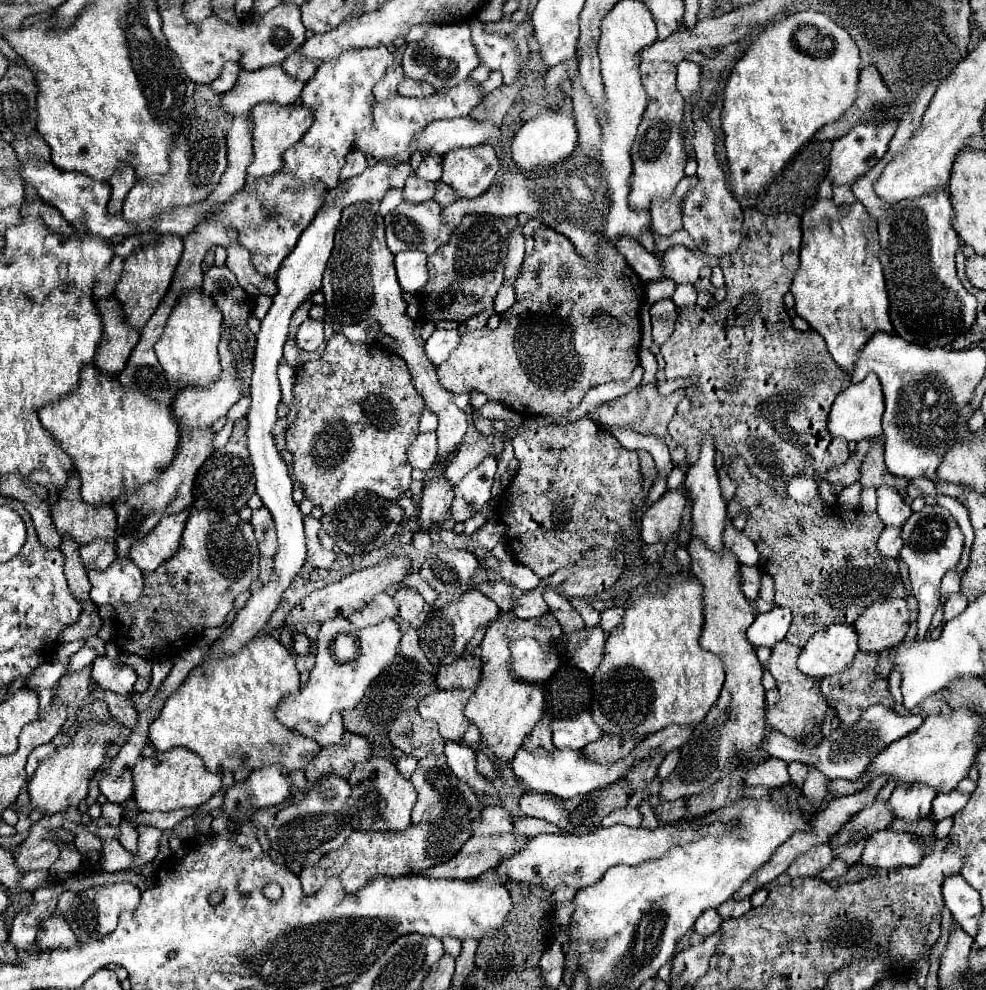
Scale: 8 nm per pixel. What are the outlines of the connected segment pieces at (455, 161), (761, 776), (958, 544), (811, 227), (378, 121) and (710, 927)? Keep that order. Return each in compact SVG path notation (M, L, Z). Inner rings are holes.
M454 148L442 156L442 182L452 186L460 198L476 198L486 192L500 168L494 148Z
M768 758L764 764L748 770L746 784L748 786L764 786L764 788L782 788L790 784L788 764L780 758Z
M938 504L924 506L920 512L912 512L912 516L902 526L902 540L904 548L900 550L900 558L906 562L914 598L918 600L918 638L922 638L930 626L932 614L936 606L940 604L940 582L948 570L952 570L962 554L964 548L964 536L960 532L960 526L950 516L950 512Z
M830 200L816 202L804 216L802 216L802 250L800 250L800 268L794 276L790 292L796 300L796 314L802 316L810 328L814 328L824 340L834 358L834 362L844 370L852 372L856 358L868 338L874 332L894 332L890 322L890 302L886 294L884 272L880 264L880 244L876 232L876 220L870 218L866 208L860 202L842 204L836 208Z
M466 80L450 90L438 90L428 98L406 98L396 96L386 102L374 104L374 128L368 134L360 134L354 142L358 150L364 154L372 154L376 160L390 160L394 164L408 162L410 160L410 142L418 136L418 130L422 130L426 124L442 118L458 118L468 116L470 110L480 104L484 94L478 90L478 84Z
M706 910L706 912L700 914L700 918L696 920L694 930L696 930L698 934L702 934L702 936L710 936L710 934L714 934L714 932L720 928L720 924L722 924L720 914L718 914L716 910Z

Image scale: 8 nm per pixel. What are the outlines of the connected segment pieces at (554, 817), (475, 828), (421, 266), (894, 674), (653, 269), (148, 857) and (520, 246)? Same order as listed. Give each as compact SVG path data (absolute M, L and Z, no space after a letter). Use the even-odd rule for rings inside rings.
M528 792L520 796L518 802L520 810L526 816L534 816L534 818L544 818L560 828L564 828L566 832L572 832L574 826L568 822L568 814L562 806L562 802L556 796L550 794L538 794L538 792Z
M488 806L470 822L474 836L502 836L512 832L512 814L502 806Z
M412 250L402 252L394 258L396 262L396 274L402 290L406 292L418 292L428 282L428 270L426 270L426 254Z
M892 670L890 672L890 677L888 679L889 682L889 690L892 694L896 703L903 703L903 696L901 694L900 685L901 685L900 674L898 674L898 670Z
M620 238L616 242L616 248L620 254L626 256L628 264L634 268L634 272L644 280L660 280L664 278L662 272L662 260L654 254L650 254L638 240L634 238Z
M144 828L140 830L140 836L138 836L138 854L132 862L132 868L138 868L142 864L148 864L154 860L158 848L160 848L160 836L162 836L162 830L158 828Z
M514 226L510 232L510 250L508 250L508 260L506 260L506 272L504 272L504 282L514 284L524 262L524 240L526 236L522 234L522 226Z

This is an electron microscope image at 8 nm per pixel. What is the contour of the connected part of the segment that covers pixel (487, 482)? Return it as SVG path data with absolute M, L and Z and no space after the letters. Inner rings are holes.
M490 454L460 480L460 484L454 488L454 502L450 508L456 522L464 522L484 508L484 504L490 500L494 474L496 458Z

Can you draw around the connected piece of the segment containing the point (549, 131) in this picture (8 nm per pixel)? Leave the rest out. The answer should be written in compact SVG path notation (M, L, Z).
M552 106L552 112L546 112L542 116L536 116L524 122L524 126L514 134L510 154L512 154L512 160L516 162L516 168L522 172L534 170L534 168L550 168L574 152L576 140L578 140L578 132L576 132L572 114L558 106Z

